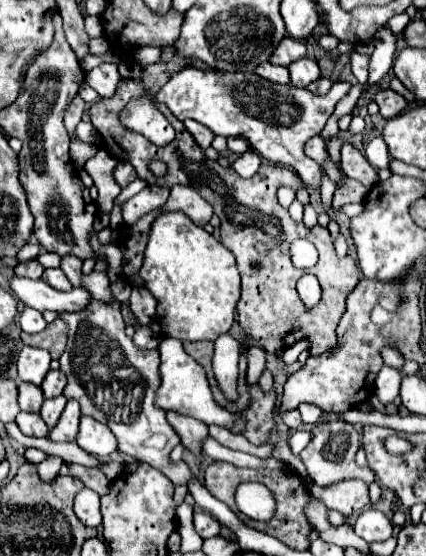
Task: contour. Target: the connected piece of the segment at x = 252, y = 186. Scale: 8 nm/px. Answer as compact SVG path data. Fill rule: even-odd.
M123 81L117 87L117 93L109 99L99 99L89 109L89 117L93 127L99 129L105 147L111 155L117 159L129 161L137 175L145 179L149 185L161 185L161 187L173 187L177 183L187 183L193 189L197 189L215 209L215 213L221 219L221 243L235 255L237 267L243 281L241 299L237 305L239 321L245 331L245 335L253 341L257 341L261 347L267 347L271 355L277 355L277 351L283 351L287 347L293 347L297 341L307 339L309 341L309 355L317 357L321 353L333 351L337 347L337 325L345 313L345 299L359 283L359 267L351 257L339 259L333 249L333 239L327 227L305 227L305 223L297 223L291 219L289 211L279 205L277 201L277 189L283 185L289 187L301 187L299 175L295 175L291 169L283 165L263 163L261 169L251 177L243 179L239 177L233 167L221 167L217 161L211 161L205 157L203 149L197 145L197 141L191 137L191 133L185 129L185 125L167 109L167 105L159 105L169 119L169 123L175 129L175 139L165 145L157 147L143 135L135 135L119 125L119 111L127 101L133 97L139 97L143 93L143 87L139 81ZM151 159L161 159L167 163L169 171L163 179L157 179L149 173L147 163ZM295 239L307 239L311 241L319 251L319 261L315 267L303 271L293 267L289 245ZM257 243L267 245L267 255L259 255L255 249ZM303 273L319 275L319 283L323 287L323 299L313 309L307 309L303 301L297 295L297 279Z

